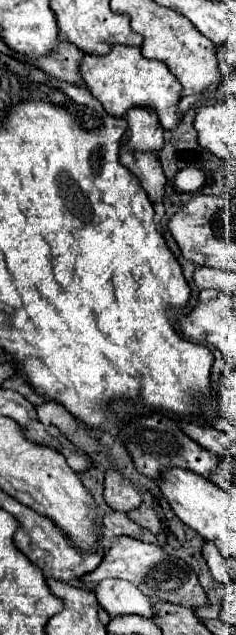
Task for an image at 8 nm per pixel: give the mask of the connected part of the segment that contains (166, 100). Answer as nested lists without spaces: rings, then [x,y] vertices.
[[[113,47],[105,57],[85,55],[85,65],[81,65],[81,75],[85,77],[91,95],[113,117],[123,117],[133,107],[147,107],[157,113],[159,125],[165,131],[173,131],[175,127],[179,127],[181,83],[169,73],[167,65],[145,59],[139,47]]]

